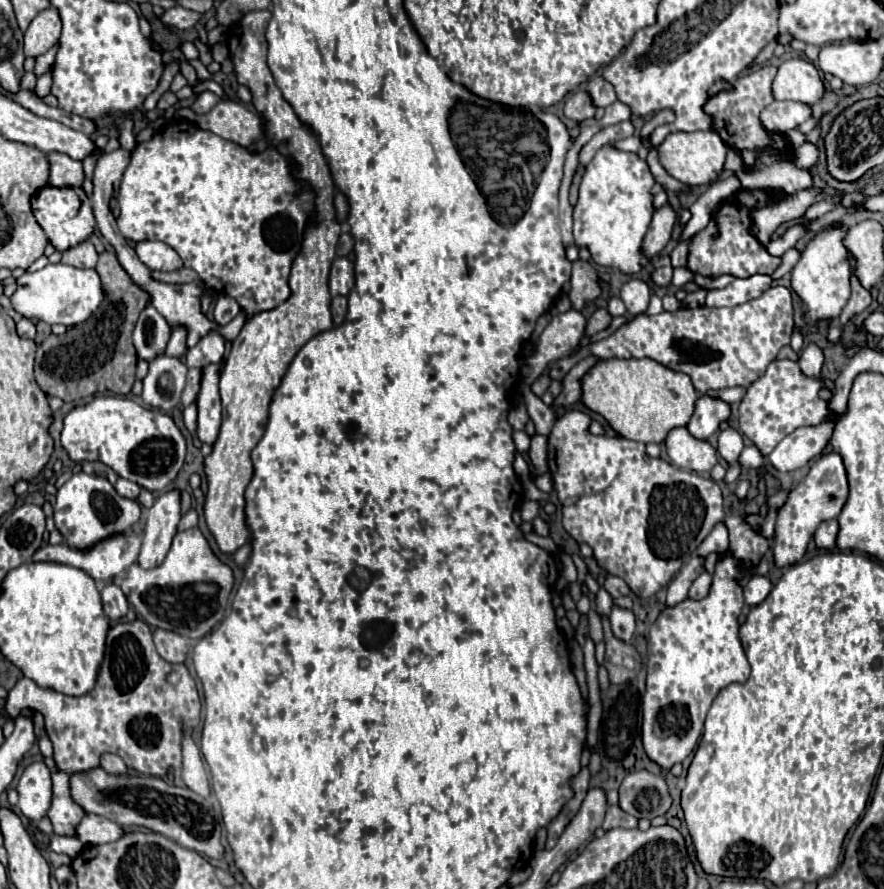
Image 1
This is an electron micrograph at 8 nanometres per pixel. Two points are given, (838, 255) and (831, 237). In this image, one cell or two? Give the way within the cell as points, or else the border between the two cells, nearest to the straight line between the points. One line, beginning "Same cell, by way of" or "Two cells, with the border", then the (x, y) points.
Same cell, by way of (835, 246)

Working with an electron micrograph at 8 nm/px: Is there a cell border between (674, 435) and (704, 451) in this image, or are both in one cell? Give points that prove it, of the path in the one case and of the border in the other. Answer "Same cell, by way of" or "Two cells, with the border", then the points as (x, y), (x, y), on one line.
Same cell, by way of (689, 445)

